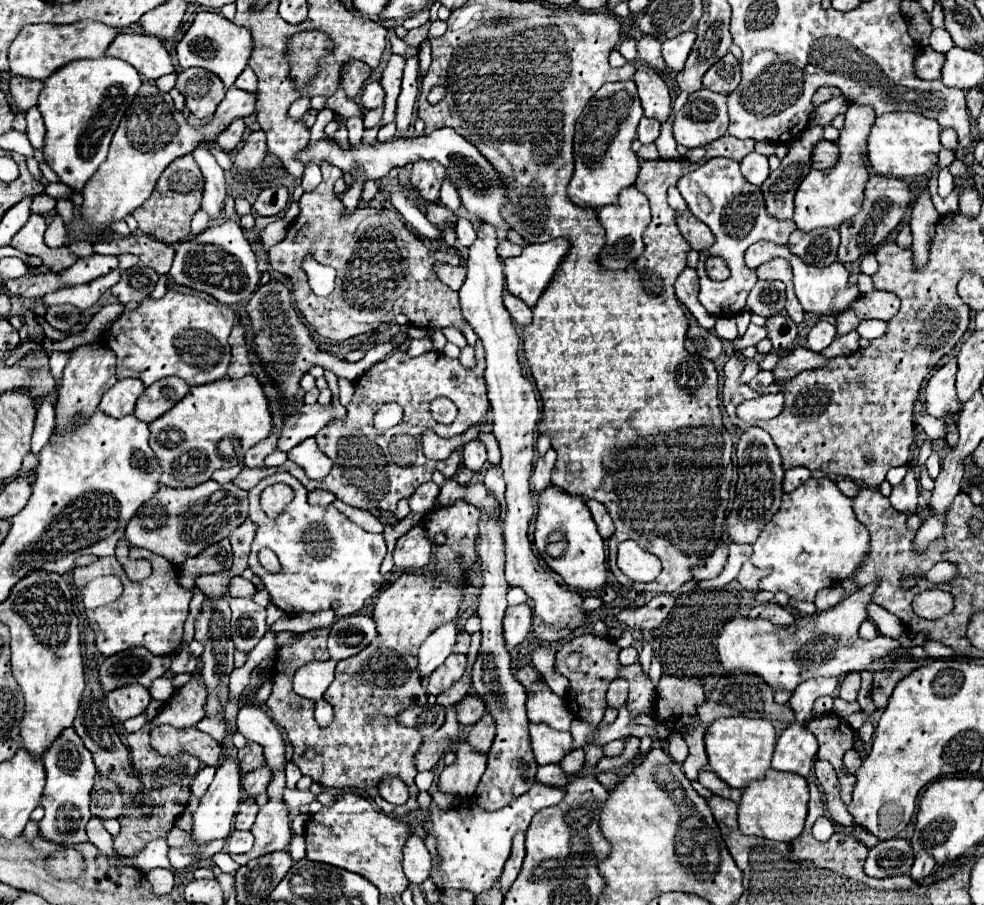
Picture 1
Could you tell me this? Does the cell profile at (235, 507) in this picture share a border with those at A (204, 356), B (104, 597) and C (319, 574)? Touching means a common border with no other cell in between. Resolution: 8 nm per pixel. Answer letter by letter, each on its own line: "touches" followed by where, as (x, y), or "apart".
A: apart
B: apart
C: touches (248, 503)

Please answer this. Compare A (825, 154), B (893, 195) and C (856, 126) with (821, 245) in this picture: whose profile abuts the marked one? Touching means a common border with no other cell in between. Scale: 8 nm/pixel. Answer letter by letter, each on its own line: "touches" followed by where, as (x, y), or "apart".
A: apart
B: touches (839, 243)
C: touches (816, 228)

